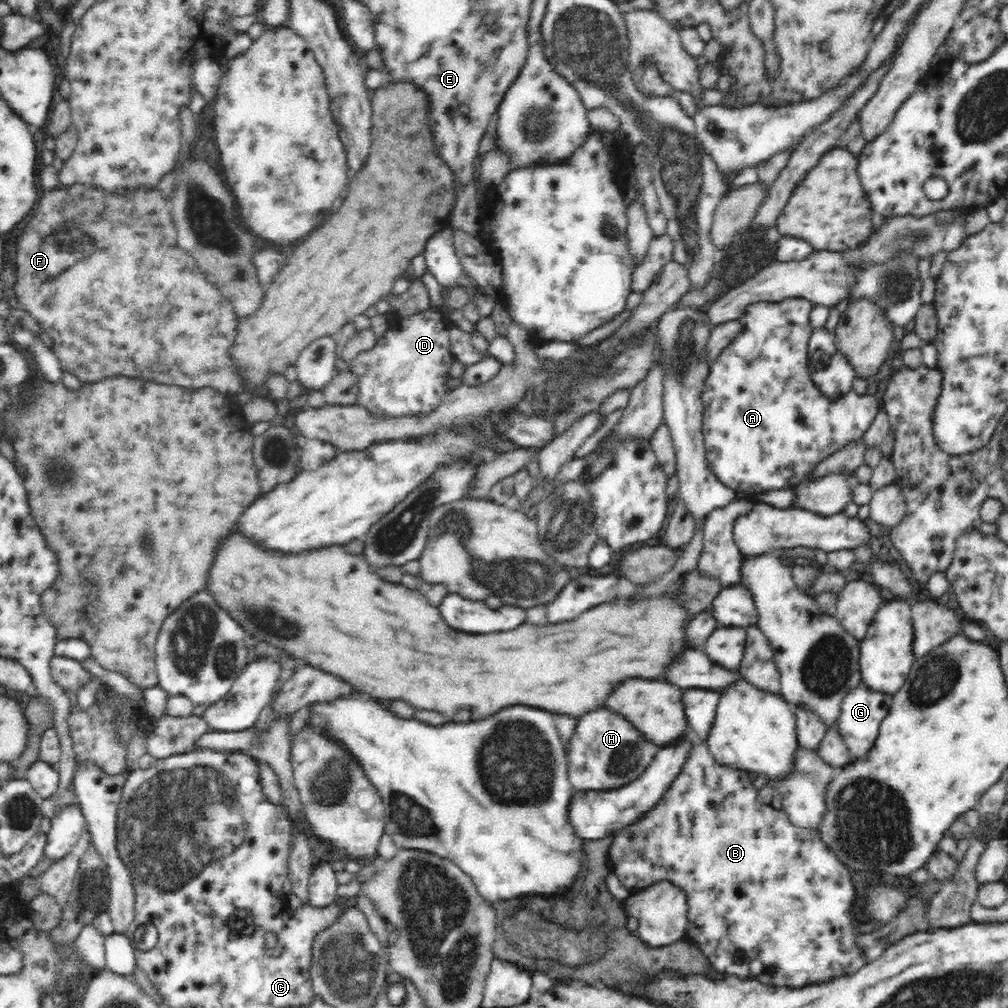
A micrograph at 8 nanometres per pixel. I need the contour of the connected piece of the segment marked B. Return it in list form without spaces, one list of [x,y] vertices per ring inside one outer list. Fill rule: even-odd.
[[[697,740],[690,750],[690,756],[688,756],[684,768],[663,795],[660,802],[642,814],[636,822],[616,830],[614,840],[609,848],[610,867],[612,873],[618,877],[618,881],[624,884],[631,894],[647,889],[648,886],[655,885],[656,882],[669,882],[677,886],[685,894],[687,902],[688,924],[685,927],[683,940],[697,946],[718,973],[730,973],[743,979],[758,978],[760,982],[767,985],[798,988],[827,982],[838,976],[849,974],[853,971],[852,967],[855,964],[859,961],[862,963],[863,959],[867,958],[865,948],[859,940],[860,935],[856,932],[858,922],[860,922],[856,918],[858,894],[856,894],[856,886],[852,884],[852,876],[848,876],[850,872],[820,840],[816,828],[807,829],[794,826],[784,811],[760,803],[757,790],[754,789],[747,771],[726,769],[724,766],[720,766],[710,756],[705,743]],[[754,960],[762,962],[762,972],[758,972],[758,976],[750,970],[750,964]]]

